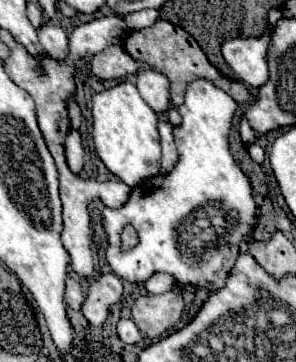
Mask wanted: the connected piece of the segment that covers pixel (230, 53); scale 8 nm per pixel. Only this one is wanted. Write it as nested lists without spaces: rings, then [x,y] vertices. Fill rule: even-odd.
[[[269,35],[259,39],[229,39],[221,45],[223,59],[233,69],[233,73],[251,87],[261,87],[267,77],[267,47]]]

